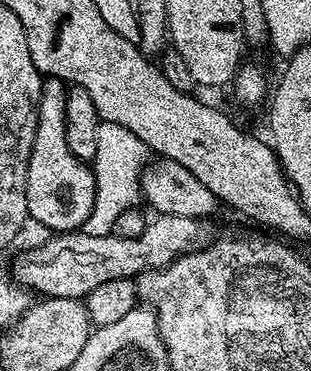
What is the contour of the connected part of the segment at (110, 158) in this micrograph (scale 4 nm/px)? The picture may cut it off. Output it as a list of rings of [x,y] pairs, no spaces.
[[[101,121],[98,128],[98,152],[94,159],[96,176],[96,195],[94,208],[88,219],[84,221],[83,233],[90,236],[102,236],[113,233],[117,228],[116,221],[127,212],[131,206],[141,205],[140,175],[149,161],[150,151],[130,128],[122,128],[122,124]]]

